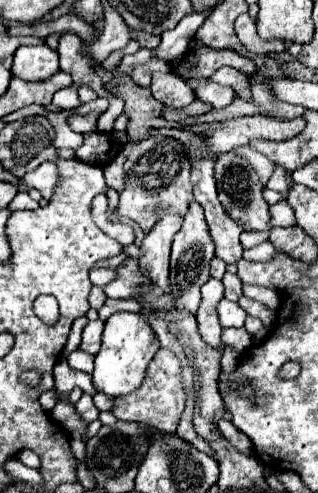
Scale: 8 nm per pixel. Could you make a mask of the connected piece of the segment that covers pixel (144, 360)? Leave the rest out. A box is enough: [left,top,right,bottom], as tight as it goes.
[93,312,159,398]

